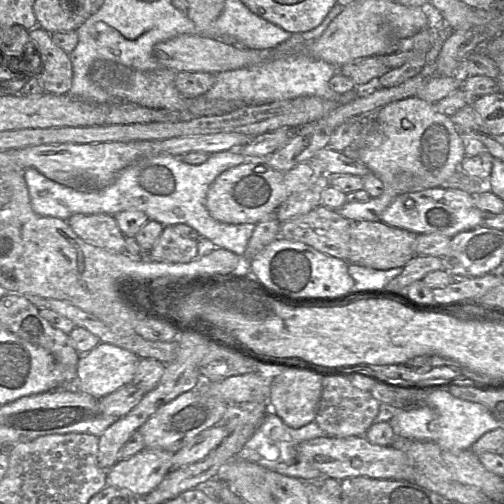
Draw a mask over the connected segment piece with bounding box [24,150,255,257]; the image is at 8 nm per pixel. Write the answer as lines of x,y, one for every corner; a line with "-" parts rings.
238,150
221,151
210,154
208,159
199,165
187,164
178,156
159,154
136,161
125,168
112,184
95,193
83,193
61,185
50,180
35,168
25,169
24,178
29,191
31,207
33,211
40,216
56,217
67,220
74,214
110,214
114,216
119,212
127,210
142,211
147,215
149,220
157,221
163,226
186,224
196,230
200,237
207,238
216,246
227,249
241,257
246,250
255,224
228,224
219,222
208,213
205,206
205,199
210,184
218,175
242,163
245,163
245,155
239,153

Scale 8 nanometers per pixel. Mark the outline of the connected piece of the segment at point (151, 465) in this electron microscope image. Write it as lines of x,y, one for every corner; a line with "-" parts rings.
144,448
127,459
118,460
107,471
106,486
127,489
143,497
171,471
173,456
166,450

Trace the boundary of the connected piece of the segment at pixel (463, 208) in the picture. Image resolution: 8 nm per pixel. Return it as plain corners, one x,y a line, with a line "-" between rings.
436,187
397,196
383,211
379,221
416,235
437,233
453,237
483,225
485,218
475,206
472,195
458,189

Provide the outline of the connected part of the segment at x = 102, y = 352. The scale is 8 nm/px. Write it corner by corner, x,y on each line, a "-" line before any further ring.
100,342
80,356
75,388
101,399
132,382
138,359
129,350

